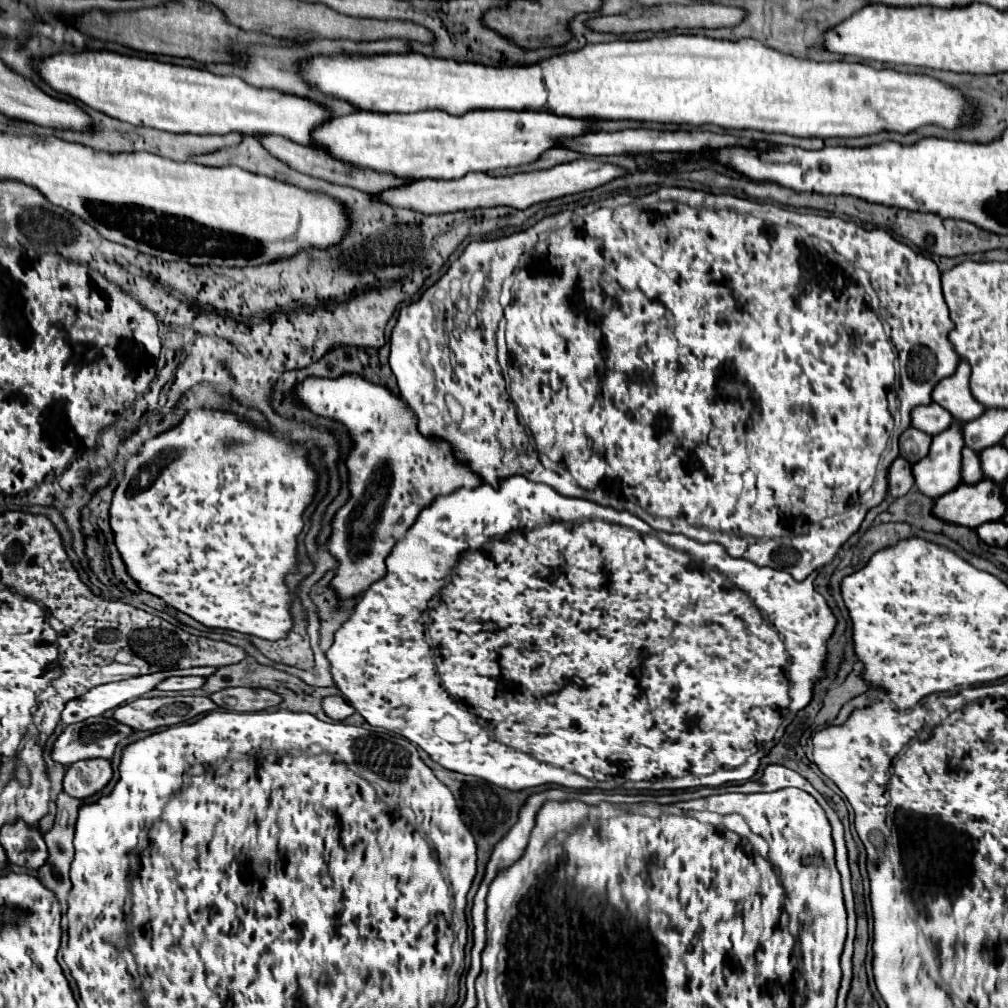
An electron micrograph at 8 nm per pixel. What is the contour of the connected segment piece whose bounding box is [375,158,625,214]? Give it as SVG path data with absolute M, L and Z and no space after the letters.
M581 158L571 164L561 164L549 170L525 172L525 174L513 174L513 176L501 176L501 178L493 178L487 174L467 174L463 176L463 180L417 180L411 184L403 184L403 188L387 188L387 192L375 194L375 200L383 204L395 204L395 208L415 208L415 212L423 212L423 214L447 214L455 210L459 212L459 210L475 210L475 208L491 208L491 206L511 206L511 208L523 210L537 202L547 202L567 194L593 190L623 174L625 170L617 166Z

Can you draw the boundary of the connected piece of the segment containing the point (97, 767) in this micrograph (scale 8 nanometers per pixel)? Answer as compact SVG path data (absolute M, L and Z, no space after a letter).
M81 760L67 768L63 788L73 798L87 798L99 792L113 778L109 760Z

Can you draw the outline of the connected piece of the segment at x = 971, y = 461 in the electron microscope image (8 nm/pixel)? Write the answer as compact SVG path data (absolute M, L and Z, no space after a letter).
M963 448L963 482L975 484L983 478L979 468L979 454L971 452L971 448Z

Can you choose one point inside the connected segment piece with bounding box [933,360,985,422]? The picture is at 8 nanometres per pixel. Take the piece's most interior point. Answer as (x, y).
(952, 393)

